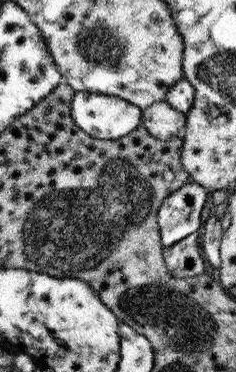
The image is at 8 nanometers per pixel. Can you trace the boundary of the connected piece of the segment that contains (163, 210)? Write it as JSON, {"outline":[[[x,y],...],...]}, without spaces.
{"outline":[[[190,180],[163,200],[157,209],[156,219],[164,247],[173,246],[199,230],[207,193],[204,186]]]}

